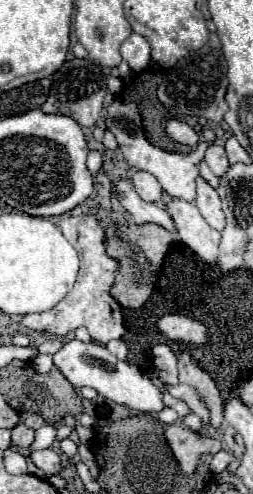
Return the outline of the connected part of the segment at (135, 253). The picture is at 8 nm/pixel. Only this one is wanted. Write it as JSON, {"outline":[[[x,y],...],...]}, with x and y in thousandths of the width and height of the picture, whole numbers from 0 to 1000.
{"outline":[[[415,453],[415,502],[423,518],[470,530],[470,551],[455,567],[455,587],[439,587],[439,599],[486,619],[486,623],[557,623],[581,603],[597,599],[605,571],[621,567],[636,530],[652,522],[652,510],[668,494],[684,490],[684,474],[621,453]]]}

